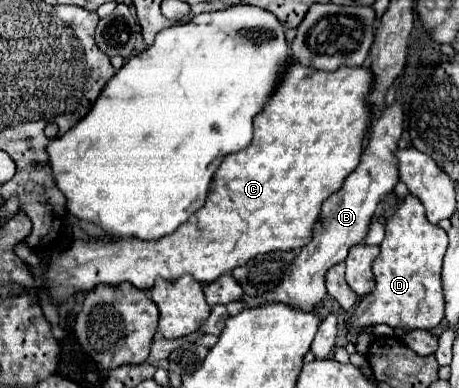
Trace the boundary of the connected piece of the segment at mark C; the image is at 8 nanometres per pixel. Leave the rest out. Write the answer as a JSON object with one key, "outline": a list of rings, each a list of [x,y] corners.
{"outline":[[[288,62],[286,68],[282,70],[278,82],[276,82],[276,90],[270,94],[268,102],[264,104],[264,108],[254,116],[254,140],[248,148],[240,150],[240,152],[234,152],[234,154],[228,154],[224,158],[224,162],[220,164],[220,168],[216,170],[214,174],[214,180],[210,184],[210,192],[208,192],[208,198],[206,198],[206,206],[202,206],[200,210],[194,212],[194,216],[190,216],[174,234],[170,236],[164,236],[160,240],[138,240],[138,238],[128,238],[128,240],[102,240],[102,242],[74,242],[64,254],[58,254],[52,258],[50,262],[50,268],[46,272],[46,288],[50,290],[52,294],[52,300],[64,300],[68,294],[72,292],[78,292],[78,290],[92,290],[96,284],[120,284],[120,282],[130,282],[134,284],[136,288],[152,288],[156,278],[164,278],[164,280],[176,280],[180,278],[182,274],[192,274],[198,282],[212,282],[216,280],[218,276],[238,268],[238,266],[244,266],[248,260],[252,260],[254,256],[258,254],[268,254],[268,252],[274,252],[274,250],[298,250],[302,246],[306,246],[310,240],[312,240],[312,234],[314,234],[314,224],[318,222],[320,218],[320,208],[322,208],[322,202],[340,190],[344,178],[358,166],[358,154],[362,154],[362,140],[364,136],[368,134],[370,130],[370,120],[372,120],[372,106],[370,106],[370,94],[374,90],[374,74],[370,68],[364,68],[364,66],[356,66],[356,68],[350,68],[350,66],[340,66],[338,70],[334,72],[324,72],[324,70],[316,70],[312,67],[302,66],[298,62]]]}

